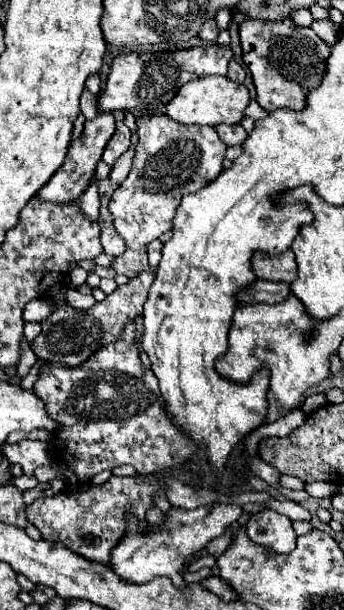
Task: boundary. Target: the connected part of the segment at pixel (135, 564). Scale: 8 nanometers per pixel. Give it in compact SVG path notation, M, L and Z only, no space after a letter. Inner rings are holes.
M206 505L206 507L198 507L192 511L184 511L184 509L170 509L166 521L156 527L156 531L148 531L148 535L138 531L138 519L134 519L134 515L128 517L130 525L126 531L126 537L118 543L118 547L114 547L112 553L112 561L108 563L114 573L118 573L122 579L130 581L130 583L146 583L152 581L160 575L170 577L172 583L180 589L186 587L180 569L184 567L186 559L198 551L202 551L206 547L206 543L210 543L214 537L222 535L224 529L234 523L238 517L242 515L242 507L238 505Z

